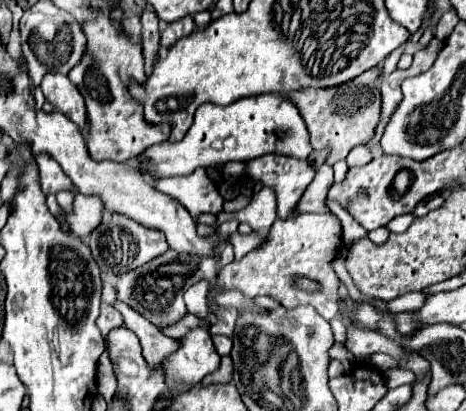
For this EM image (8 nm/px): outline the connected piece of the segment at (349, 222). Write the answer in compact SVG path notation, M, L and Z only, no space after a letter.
M326 198L326 204L331 212L334 213L341 222L343 228L343 237L345 241L346 249L349 249L350 244L357 239L363 238L368 235L367 231L359 225L355 219L349 214L349 212L341 207L337 201Z

